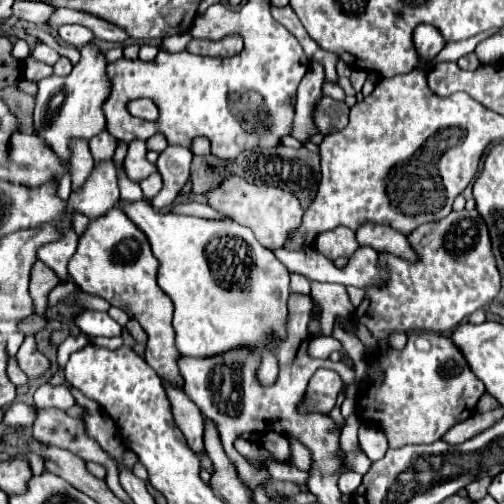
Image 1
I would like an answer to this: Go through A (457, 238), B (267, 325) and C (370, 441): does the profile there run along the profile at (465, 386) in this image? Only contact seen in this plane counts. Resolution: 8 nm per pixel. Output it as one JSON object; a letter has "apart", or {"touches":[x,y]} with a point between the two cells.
{"A":{"touches":[428,330]},"B":"apart","C":{"touches":[380,430]}}

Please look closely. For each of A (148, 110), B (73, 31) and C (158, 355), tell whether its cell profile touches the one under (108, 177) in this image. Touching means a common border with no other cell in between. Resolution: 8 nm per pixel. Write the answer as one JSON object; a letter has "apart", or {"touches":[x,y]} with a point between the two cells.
{"A":"apart","B":"apart","C":{"touches":[104,213]}}

